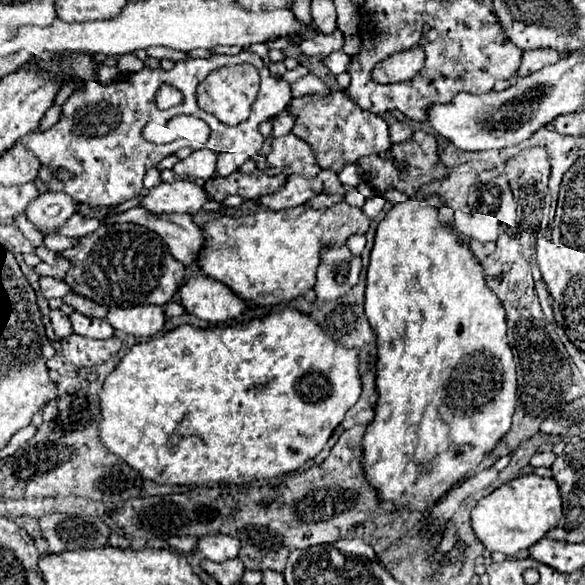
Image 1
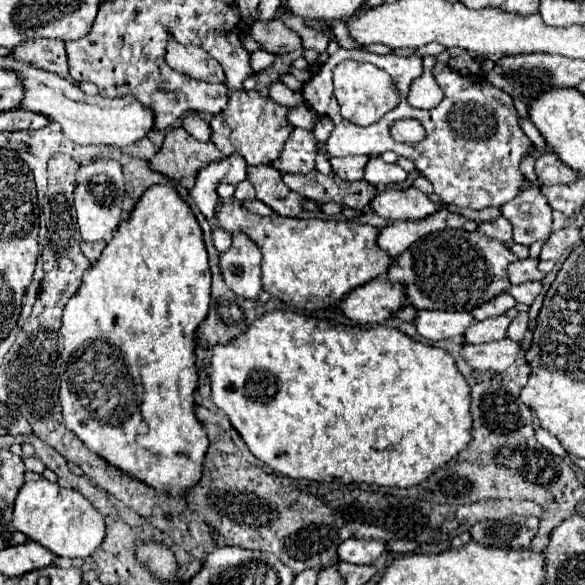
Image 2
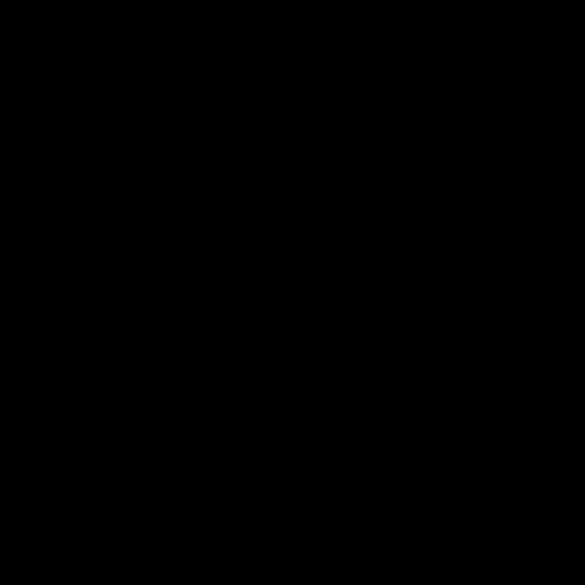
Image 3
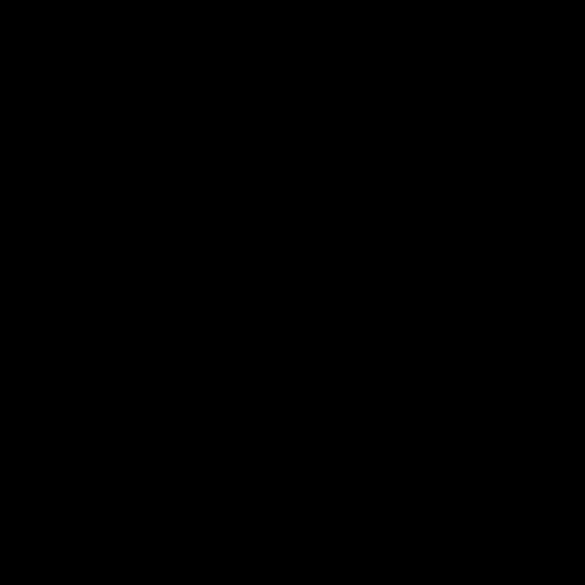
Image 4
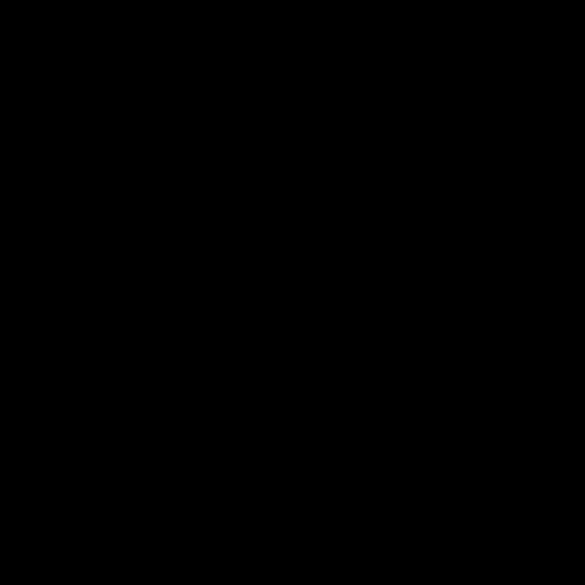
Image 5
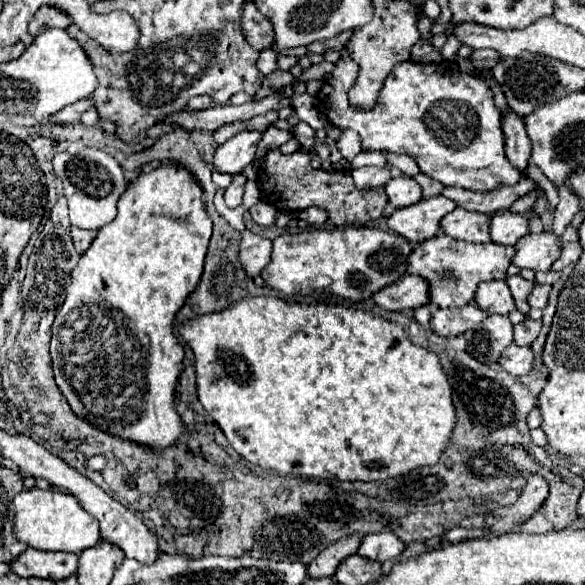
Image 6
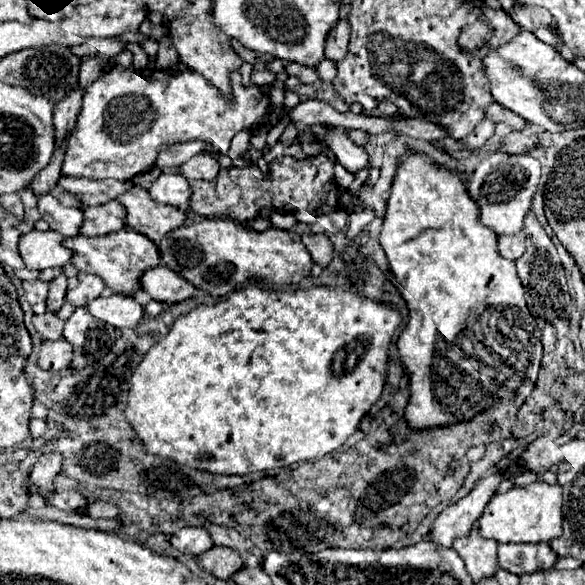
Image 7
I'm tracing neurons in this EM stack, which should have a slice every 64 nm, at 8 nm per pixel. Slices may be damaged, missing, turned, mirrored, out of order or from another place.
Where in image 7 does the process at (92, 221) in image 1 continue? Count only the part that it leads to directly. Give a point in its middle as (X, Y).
(64, 220)

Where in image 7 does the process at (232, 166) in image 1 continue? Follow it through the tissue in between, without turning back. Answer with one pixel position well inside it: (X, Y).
(202, 167)

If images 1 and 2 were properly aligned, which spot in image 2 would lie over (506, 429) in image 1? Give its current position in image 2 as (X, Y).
(70, 432)

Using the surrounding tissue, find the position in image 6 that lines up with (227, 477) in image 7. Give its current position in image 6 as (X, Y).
(350, 484)

